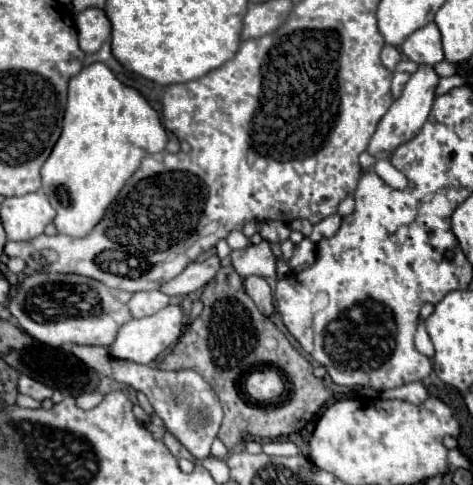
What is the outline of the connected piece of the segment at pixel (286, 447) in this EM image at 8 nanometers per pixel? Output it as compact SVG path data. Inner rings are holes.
M266 441L262 447L268 455L298 455L300 449L292 441Z

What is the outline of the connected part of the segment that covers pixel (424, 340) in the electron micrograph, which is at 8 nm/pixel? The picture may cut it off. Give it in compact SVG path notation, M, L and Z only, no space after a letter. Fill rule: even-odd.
M420 319L420 323L418 323L418 331L416 331L416 349L418 349L422 355L430 357L430 359L434 357L434 345L432 345L428 333L426 333L426 327L424 327L424 321L422 321L422 319Z

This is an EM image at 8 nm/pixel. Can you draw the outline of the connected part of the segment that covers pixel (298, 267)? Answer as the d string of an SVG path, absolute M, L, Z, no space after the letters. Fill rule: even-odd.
M304 237L302 243L296 245L294 255L292 255L292 259L288 263L290 263L290 267L294 271L302 271L302 269L310 267L314 263L314 259L316 259L316 245L308 237Z

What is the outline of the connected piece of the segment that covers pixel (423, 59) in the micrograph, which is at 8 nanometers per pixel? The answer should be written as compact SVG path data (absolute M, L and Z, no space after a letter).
M430 23L418 31L414 31L404 43L402 53L420 65L436 65L444 59L442 43L440 43L440 31L436 23Z

